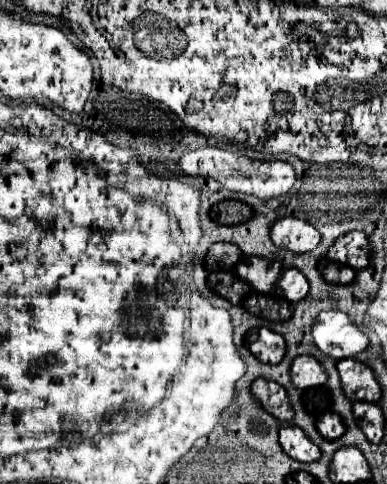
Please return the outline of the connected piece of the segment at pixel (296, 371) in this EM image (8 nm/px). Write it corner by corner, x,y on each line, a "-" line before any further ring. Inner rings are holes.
297,356
289,368
291,380
297,388
313,388
327,380
327,374
313,356

